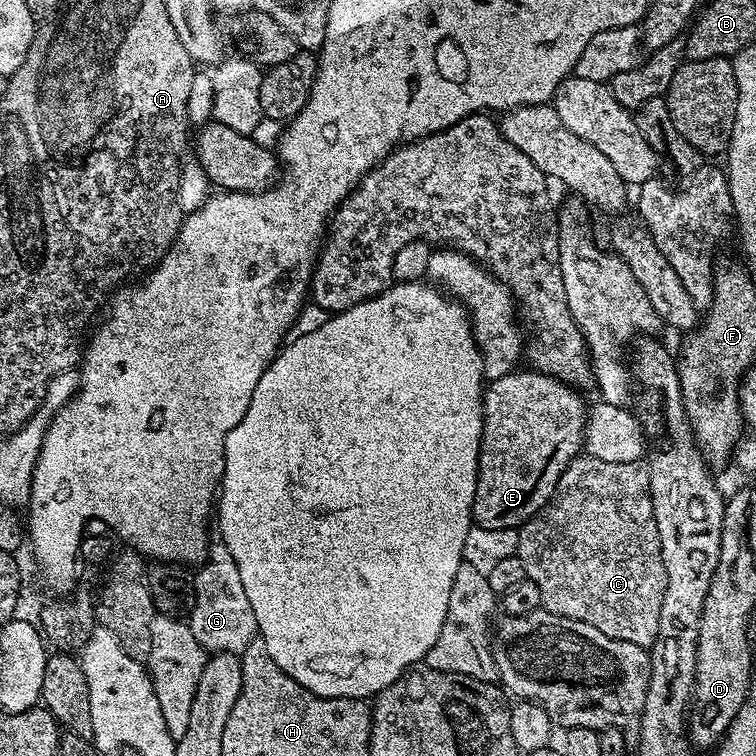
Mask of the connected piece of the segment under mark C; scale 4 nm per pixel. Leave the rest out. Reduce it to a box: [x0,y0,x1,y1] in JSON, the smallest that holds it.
[516,454,667,650]

